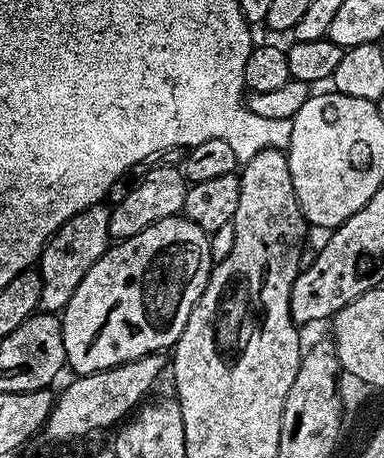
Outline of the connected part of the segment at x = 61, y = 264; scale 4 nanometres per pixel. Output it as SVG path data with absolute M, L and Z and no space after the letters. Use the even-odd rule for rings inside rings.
M105 203L93 204L88 210L80 210L44 246L41 256L36 261L36 270L42 276L42 286L40 288L39 309L43 312L61 313L63 308L68 306L72 294L76 294L76 286L84 282L84 274L100 262L100 258L110 247L110 231L108 222L110 221L110 208Z

